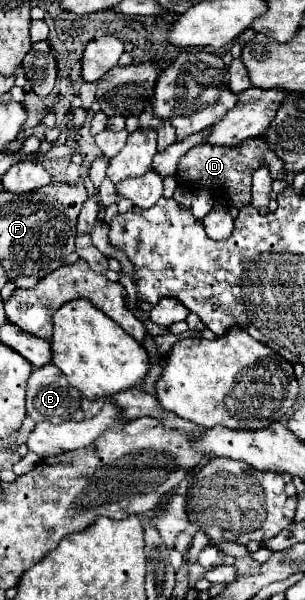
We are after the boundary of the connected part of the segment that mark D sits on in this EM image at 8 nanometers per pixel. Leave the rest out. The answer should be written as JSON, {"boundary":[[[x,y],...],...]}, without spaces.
{"boundary":[[[263,137],[245,139],[235,147],[205,143],[205,145],[193,147],[187,155],[183,155],[179,159],[175,179],[177,179],[177,183],[181,183],[185,187],[189,187],[189,183],[191,183],[197,189],[211,189],[215,199],[225,199],[227,207],[241,209],[241,207],[251,203],[251,195],[249,195],[251,175],[259,167],[269,167],[271,177],[277,181],[287,179],[287,175],[283,173],[283,161],[273,153],[273,149],[267,145],[267,141]]]}

